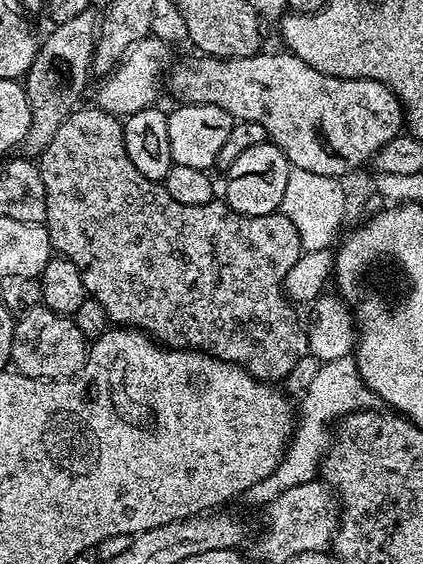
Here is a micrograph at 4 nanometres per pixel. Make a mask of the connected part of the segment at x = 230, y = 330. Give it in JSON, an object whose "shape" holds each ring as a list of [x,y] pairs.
{"shape":[[[76,108],[67,117],[65,124],[57,128],[53,140],[49,140],[49,148],[45,148],[45,152],[37,159],[41,180],[45,180],[45,204],[47,205],[45,225],[49,232],[52,251],[77,264],[77,272],[81,272],[81,280],[85,284],[88,295],[95,298],[97,304],[101,304],[101,308],[105,308],[107,317],[112,323],[123,328],[141,330],[156,343],[167,348],[201,350],[209,356],[220,358],[223,362],[232,362],[233,365],[242,366],[243,369],[248,370],[260,382],[278,383],[280,381],[278,378],[285,377],[298,364],[299,357],[307,354],[307,332],[304,323],[301,318],[299,322],[299,314],[294,310],[296,307],[284,293],[286,274],[304,252],[302,240],[298,236],[293,221],[280,212],[250,218],[229,209],[226,201],[223,200],[213,200],[209,204],[200,206],[177,204],[177,200],[169,196],[162,182],[149,180],[141,176],[137,168],[133,168],[133,160],[129,160],[129,152],[125,152],[123,122],[116,115],[106,114],[98,108],[83,109]]]}

